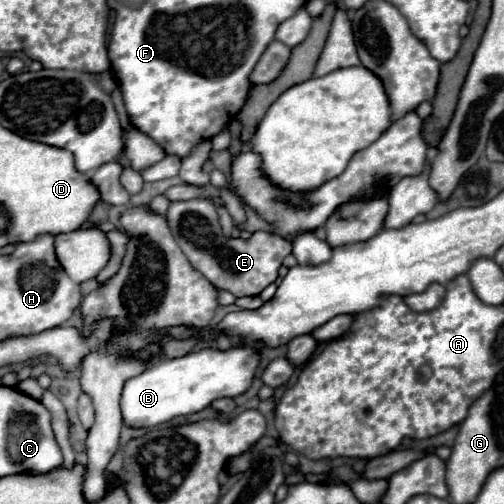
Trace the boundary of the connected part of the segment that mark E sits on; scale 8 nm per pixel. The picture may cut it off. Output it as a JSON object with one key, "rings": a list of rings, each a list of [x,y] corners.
{"rings":[[[198,198],[172,202],[166,218],[170,220],[170,230],[190,264],[202,272],[218,290],[228,290],[236,298],[258,296],[266,286],[276,282],[282,260],[292,252],[292,242],[272,232],[258,230],[248,240],[224,236],[216,206],[210,200]]]}

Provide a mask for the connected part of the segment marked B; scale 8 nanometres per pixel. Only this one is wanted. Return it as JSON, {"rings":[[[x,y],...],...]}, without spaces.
{"rings":[[[248,344],[228,350],[202,348],[174,360],[154,360],[154,364],[136,378],[130,378],[122,392],[122,416],[130,428],[152,428],[178,416],[196,414],[218,398],[236,398],[244,394],[260,366],[260,352]]]}

